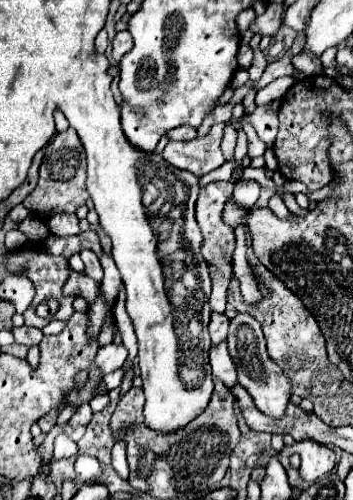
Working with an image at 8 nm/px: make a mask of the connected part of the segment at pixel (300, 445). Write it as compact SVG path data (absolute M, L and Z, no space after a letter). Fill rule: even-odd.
M298 441L292 447L284 447L280 455L290 457L292 453L298 453L302 457L300 477L306 483L316 483L320 477L330 473L336 465L334 451L326 445L316 445L314 441Z

